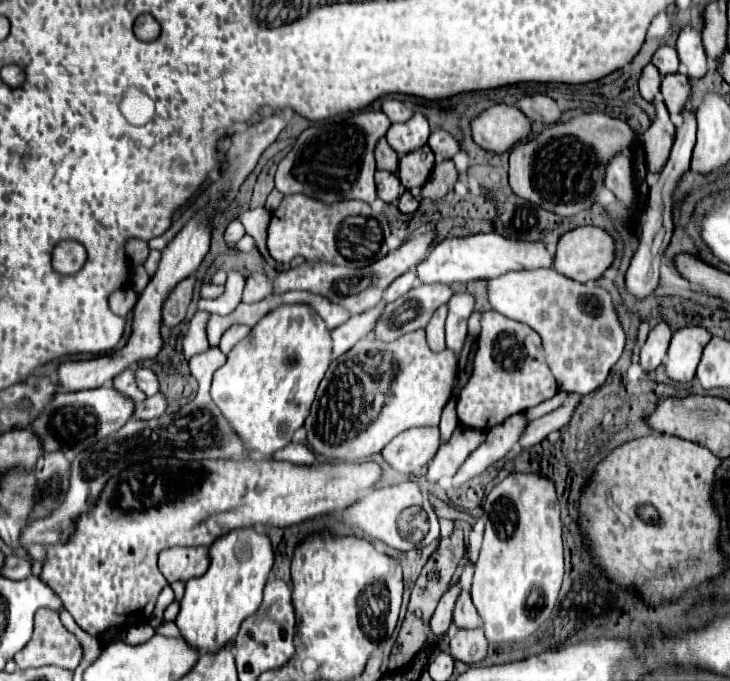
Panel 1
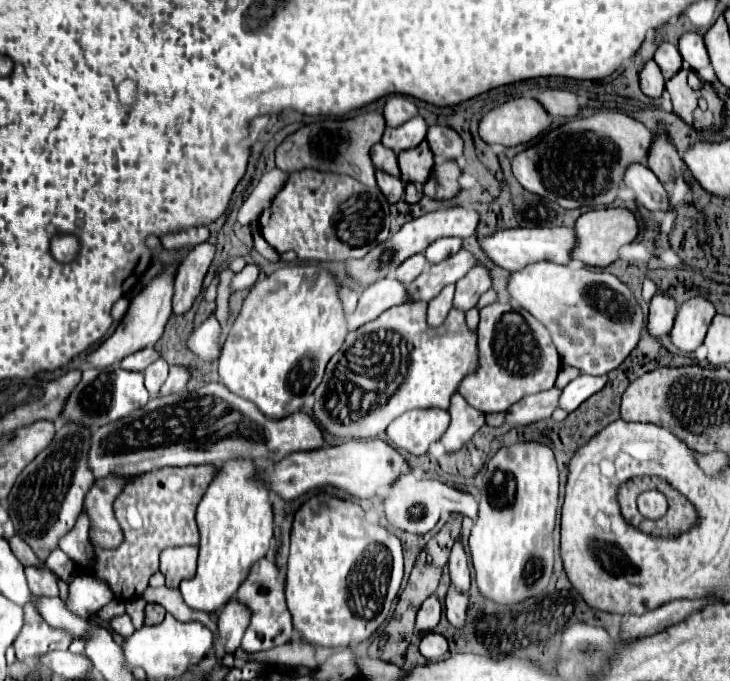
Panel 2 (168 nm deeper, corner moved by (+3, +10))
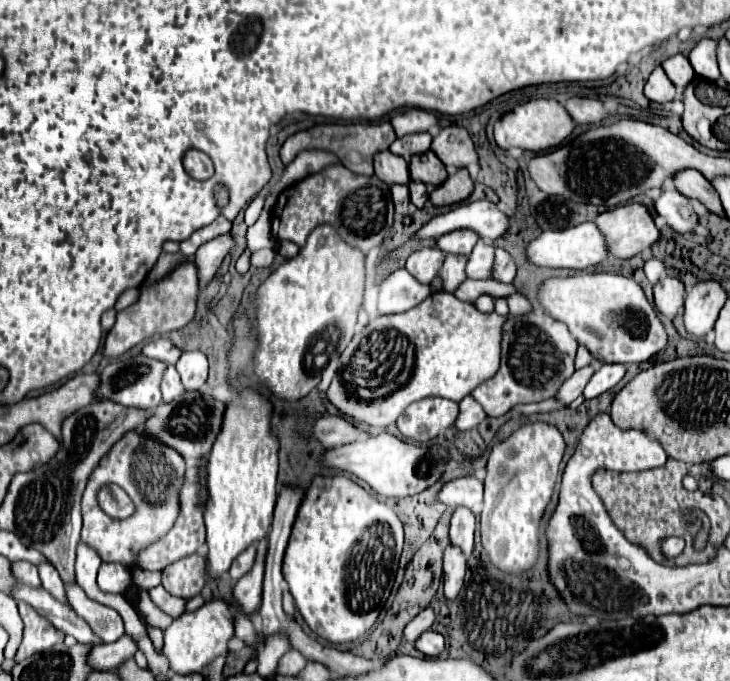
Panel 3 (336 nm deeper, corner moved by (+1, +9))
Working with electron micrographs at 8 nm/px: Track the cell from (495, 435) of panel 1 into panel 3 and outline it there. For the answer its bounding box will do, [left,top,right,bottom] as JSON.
[556,363,596,405]

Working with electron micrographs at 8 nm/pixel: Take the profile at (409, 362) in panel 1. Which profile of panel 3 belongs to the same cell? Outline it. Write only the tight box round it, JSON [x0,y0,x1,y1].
[328,291,508,427]

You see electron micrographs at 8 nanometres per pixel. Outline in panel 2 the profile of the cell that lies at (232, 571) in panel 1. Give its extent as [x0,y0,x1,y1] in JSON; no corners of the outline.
[180,460,272,614]

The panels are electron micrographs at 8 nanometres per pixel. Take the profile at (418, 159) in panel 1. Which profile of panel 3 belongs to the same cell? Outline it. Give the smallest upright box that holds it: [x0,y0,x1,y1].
[410,151,448,185]

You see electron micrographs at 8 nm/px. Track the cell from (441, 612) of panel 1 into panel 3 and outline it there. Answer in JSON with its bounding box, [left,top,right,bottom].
[404,607,434,643]

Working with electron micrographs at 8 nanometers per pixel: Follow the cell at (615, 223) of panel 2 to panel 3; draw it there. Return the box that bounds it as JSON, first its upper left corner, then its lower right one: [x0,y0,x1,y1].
[596,203,660,259]

